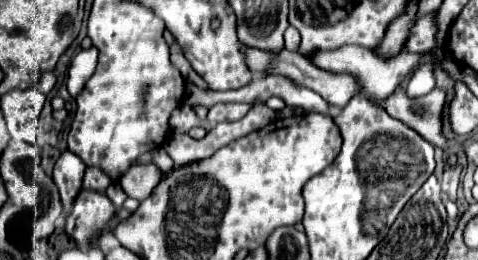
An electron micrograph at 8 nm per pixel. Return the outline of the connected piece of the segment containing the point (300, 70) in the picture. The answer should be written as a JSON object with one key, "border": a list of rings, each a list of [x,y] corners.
{"border":[[[247,48],[245,50],[245,56],[247,56],[247,66],[251,68],[253,74],[261,74],[261,72],[271,72],[271,74],[283,74],[287,78],[291,78],[293,82],[301,84],[301,86],[307,86],[311,88],[313,92],[317,92],[331,108],[335,110],[341,110],[349,100],[351,96],[355,96],[361,86],[359,82],[355,80],[355,76],[351,74],[335,74],[335,72],[325,72],[317,66],[311,64],[311,60],[307,56],[301,56],[297,52],[289,52],[289,50],[281,50],[279,54],[271,54],[271,52],[263,52],[259,48]]]}

